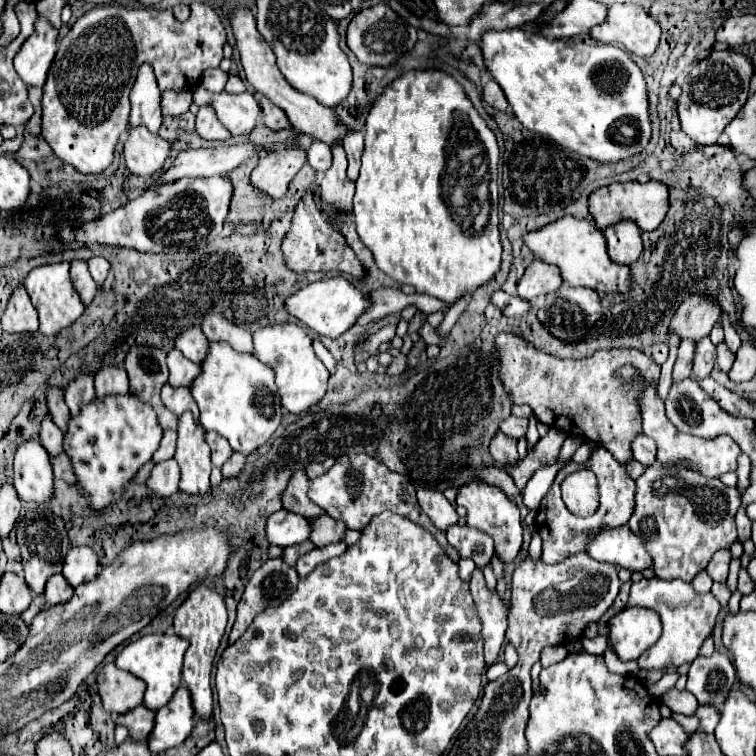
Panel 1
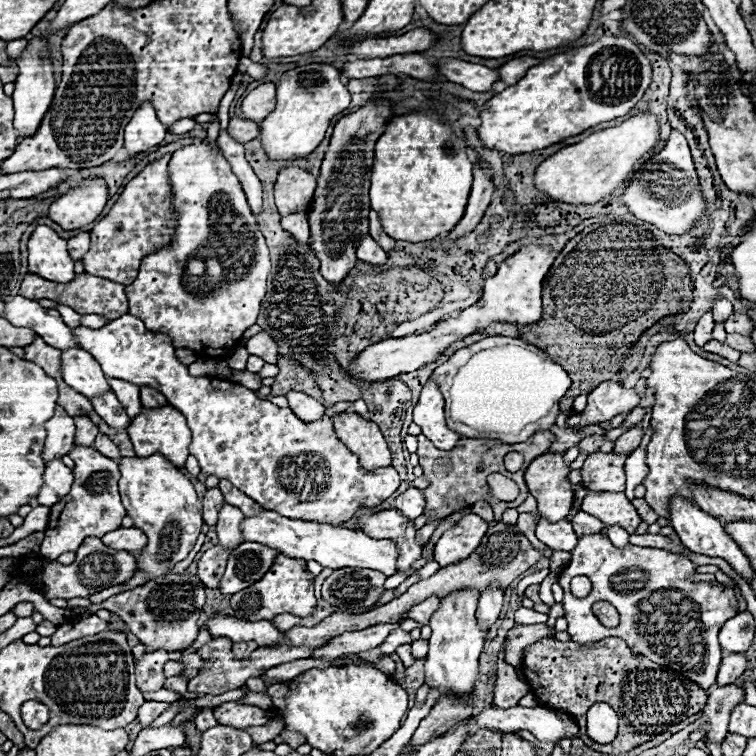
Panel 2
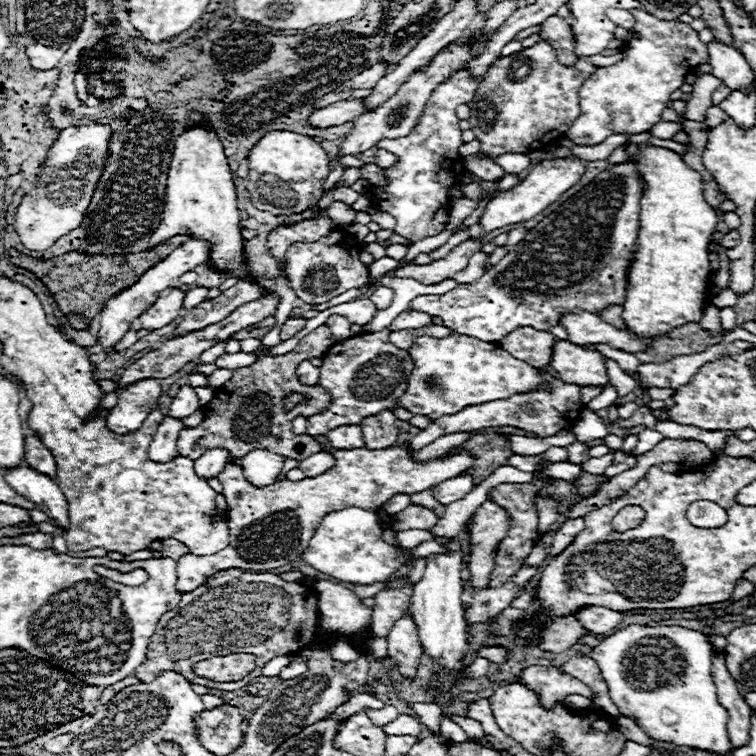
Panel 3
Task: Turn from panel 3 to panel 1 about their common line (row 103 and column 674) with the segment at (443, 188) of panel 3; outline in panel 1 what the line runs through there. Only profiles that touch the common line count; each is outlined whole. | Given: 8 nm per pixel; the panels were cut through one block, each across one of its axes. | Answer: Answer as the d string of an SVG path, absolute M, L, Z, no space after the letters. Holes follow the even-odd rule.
M656 386L644 388L642 394L642 426L644 426L644 434L648 434L656 446L658 446L658 462L666 468L676 466L680 462L688 462L690 470L696 470L698 474L704 474L706 478L720 478L726 472L736 472L738 468L738 456L740 456L740 446L736 446L736 442L730 436L718 436L714 440L702 440L696 436L688 436L678 432L670 420L666 418L664 412L664 402L658 398L656 394Z

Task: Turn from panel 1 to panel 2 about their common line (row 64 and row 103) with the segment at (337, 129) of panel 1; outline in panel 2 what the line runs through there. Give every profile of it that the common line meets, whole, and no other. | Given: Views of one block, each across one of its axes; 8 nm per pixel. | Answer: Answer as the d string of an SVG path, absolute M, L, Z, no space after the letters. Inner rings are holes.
M260 84L242 102L242 118L252 122L262 122L276 108L276 84Z

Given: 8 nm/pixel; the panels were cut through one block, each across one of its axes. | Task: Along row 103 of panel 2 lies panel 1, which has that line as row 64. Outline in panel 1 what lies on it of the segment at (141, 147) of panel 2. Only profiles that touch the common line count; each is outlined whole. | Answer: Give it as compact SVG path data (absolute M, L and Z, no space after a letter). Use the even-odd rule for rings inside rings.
M144 64L138 72L136 84L130 92L132 112L130 112L130 128L146 126L150 132L158 132L162 124L160 114L160 90L156 84L156 76L152 72L150 64Z

